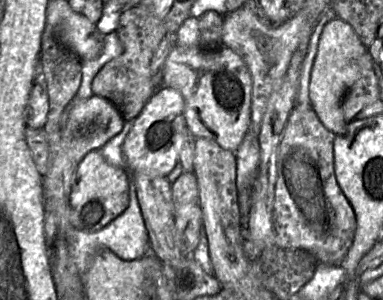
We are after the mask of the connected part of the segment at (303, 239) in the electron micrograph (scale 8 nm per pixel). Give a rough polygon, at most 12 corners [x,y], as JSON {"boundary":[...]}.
{"boundary":[[295,104],[278,149],[275,244],[341,264],[355,212],[336,135]]}

